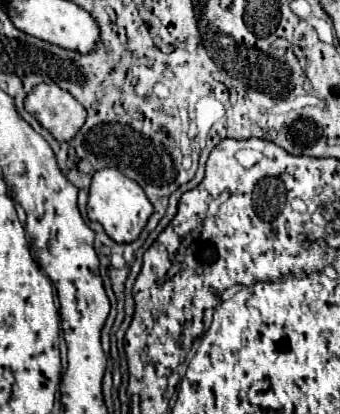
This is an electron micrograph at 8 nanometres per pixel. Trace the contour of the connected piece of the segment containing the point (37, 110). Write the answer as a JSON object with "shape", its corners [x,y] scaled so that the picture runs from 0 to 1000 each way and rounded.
{"shape":[[[109,203],[74,232],[74,266],[174,343],[209,338],[256,285],[250,261],[168,203]]]}

